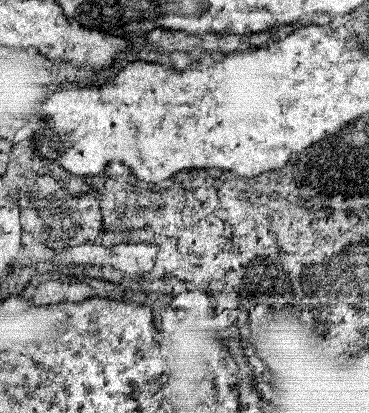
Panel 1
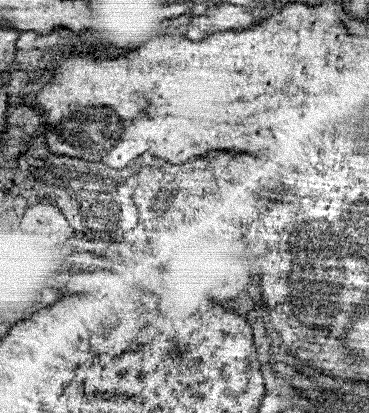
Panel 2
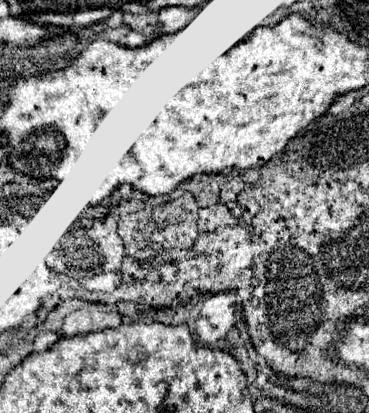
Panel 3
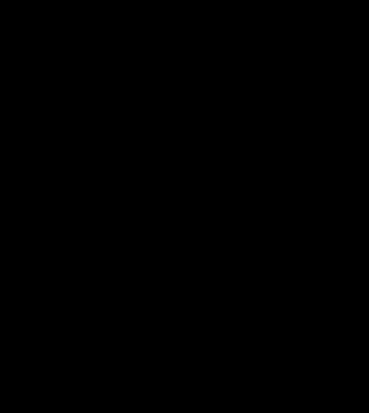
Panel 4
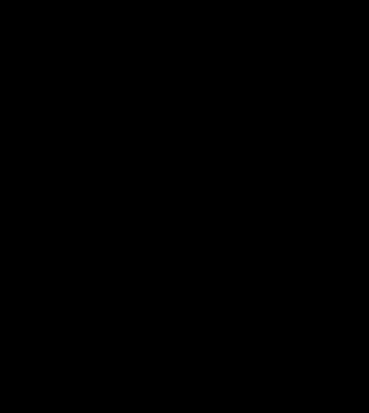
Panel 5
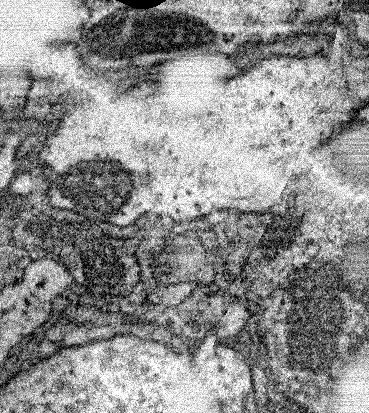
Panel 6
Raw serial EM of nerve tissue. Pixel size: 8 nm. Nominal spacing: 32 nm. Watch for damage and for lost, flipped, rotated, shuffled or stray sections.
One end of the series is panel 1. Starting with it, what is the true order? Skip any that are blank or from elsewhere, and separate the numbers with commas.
1, 3, 2, 6

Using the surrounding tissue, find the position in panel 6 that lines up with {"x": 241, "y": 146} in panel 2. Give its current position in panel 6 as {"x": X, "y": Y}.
{"x": 247, "y": 207}

